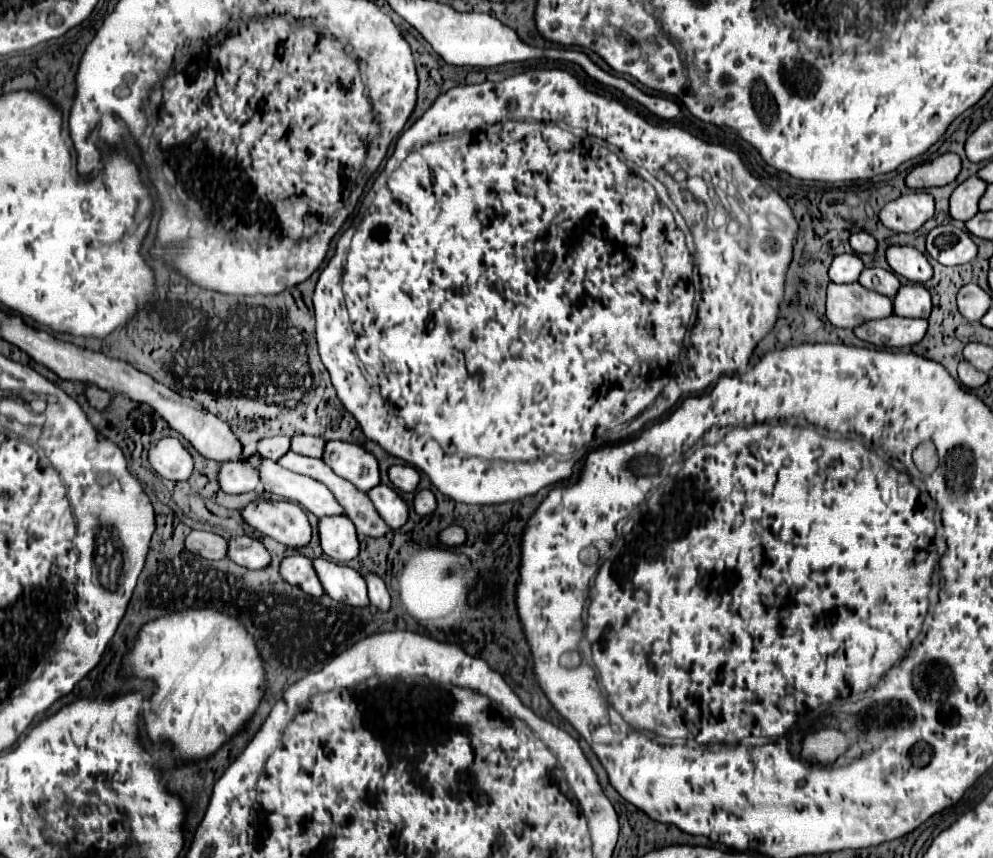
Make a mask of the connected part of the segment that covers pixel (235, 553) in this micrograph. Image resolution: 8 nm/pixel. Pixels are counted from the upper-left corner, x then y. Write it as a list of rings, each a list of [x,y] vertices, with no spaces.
[[[250,536],[228,540],[228,560],[230,558],[244,568],[264,568],[270,564],[270,554],[266,552],[266,548]]]

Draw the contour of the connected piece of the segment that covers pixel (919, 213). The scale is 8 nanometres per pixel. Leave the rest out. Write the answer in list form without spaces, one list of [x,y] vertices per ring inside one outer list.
[[[918,190],[888,202],[880,210],[880,222],[894,232],[916,232],[934,216],[934,196]]]

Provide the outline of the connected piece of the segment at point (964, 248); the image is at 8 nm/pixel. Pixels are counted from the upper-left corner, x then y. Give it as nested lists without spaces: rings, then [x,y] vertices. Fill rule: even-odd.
[[[952,224],[930,230],[926,238],[926,250],[936,262],[944,266],[968,264],[976,256],[976,244],[972,242],[970,234]]]

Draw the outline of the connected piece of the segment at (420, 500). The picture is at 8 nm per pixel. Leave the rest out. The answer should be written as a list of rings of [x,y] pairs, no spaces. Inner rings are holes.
[[[420,490],[416,496],[414,496],[414,512],[420,514],[420,516],[426,516],[426,514],[432,514],[436,510],[436,498],[430,490]]]

